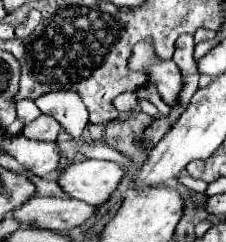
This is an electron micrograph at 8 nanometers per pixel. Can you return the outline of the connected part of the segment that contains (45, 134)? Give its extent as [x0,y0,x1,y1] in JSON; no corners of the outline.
[23,115,63,141]

